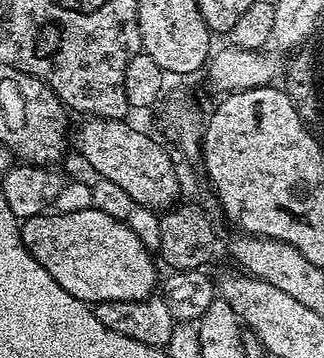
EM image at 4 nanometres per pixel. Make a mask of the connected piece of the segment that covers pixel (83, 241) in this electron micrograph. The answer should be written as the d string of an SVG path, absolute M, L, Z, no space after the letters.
M94 209L85 212L44 212L22 219L25 248L77 300L88 304L109 300L141 300L156 293L155 262L152 251L137 240L126 221Z

